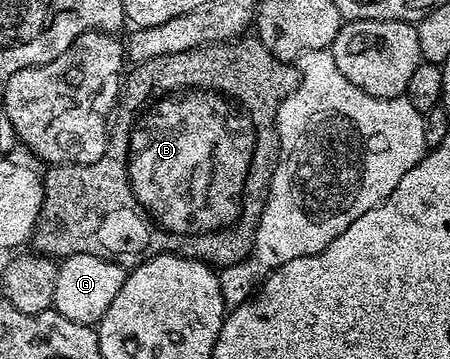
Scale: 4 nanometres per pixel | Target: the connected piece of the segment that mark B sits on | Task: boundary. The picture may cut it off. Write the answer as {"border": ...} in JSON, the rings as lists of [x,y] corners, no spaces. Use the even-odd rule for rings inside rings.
{"border":[[[244,37],[230,43],[216,43],[210,47],[195,47],[192,51],[173,53],[166,56],[165,63],[171,66],[171,71],[164,73],[164,83],[145,85],[143,97],[133,105],[133,109],[129,109],[127,115],[123,115],[125,141],[123,147],[117,149],[117,153],[113,153],[113,149],[107,149],[96,163],[64,163],[46,168],[47,175],[45,171],[42,176],[43,208],[33,236],[34,250],[38,254],[50,255],[59,261],[70,255],[96,255],[109,259],[118,256],[119,251],[115,244],[115,227],[119,231],[127,227],[127,239],[135,246],[139,257],[150,257],[156,253],[184,255],[186,259],[200,259],[202,263],[216,269],[227,267],[218,272],[219,284],[224,304],[234,309],[251,298],[272,271],[297,257],[321,253],[333,240],[341,237],[341,233],[345,233],[345,229],[349,229],[349,225],[353,225],[357,217],[385,202],[393,189],[401,185],[401,177],[405,177],[405,173],[409,173],[413,165],[421,162],[429,150],[425,141],[425,117],[420,111],[413,109],[407,98],[379,99],[363,92],[337,69],[337,62],[327,49],[305,53],[298,59],[296,66],[294,62],[273,57],[273,53],[269,53],[269,49],[265,49],[258,38]],[[254,247],[255,255],[249,256],[244,263],[239,263]]]}

